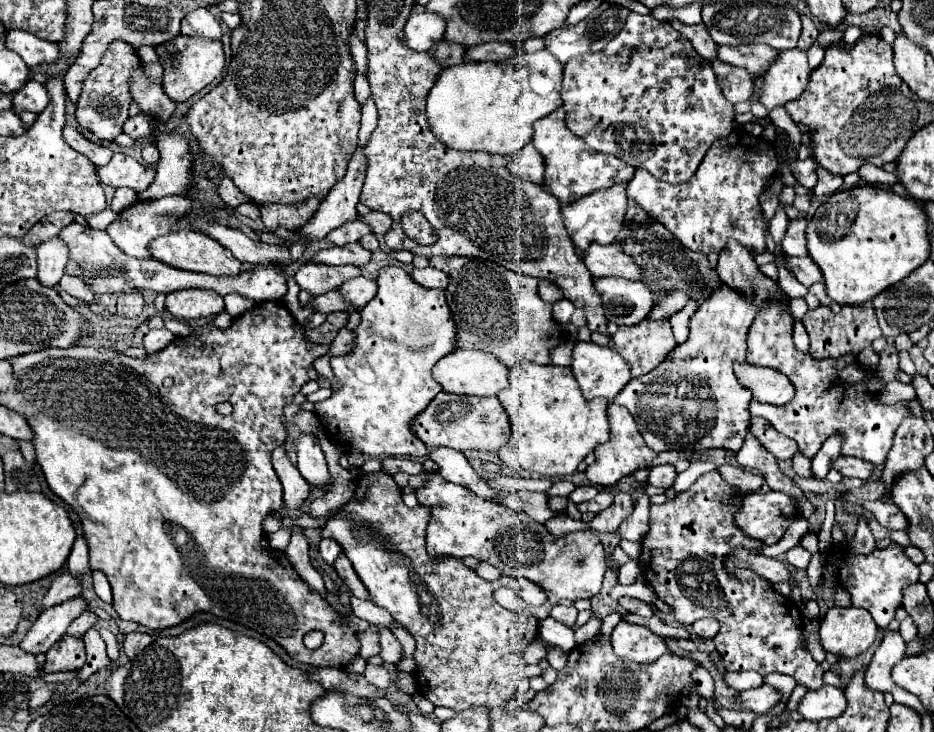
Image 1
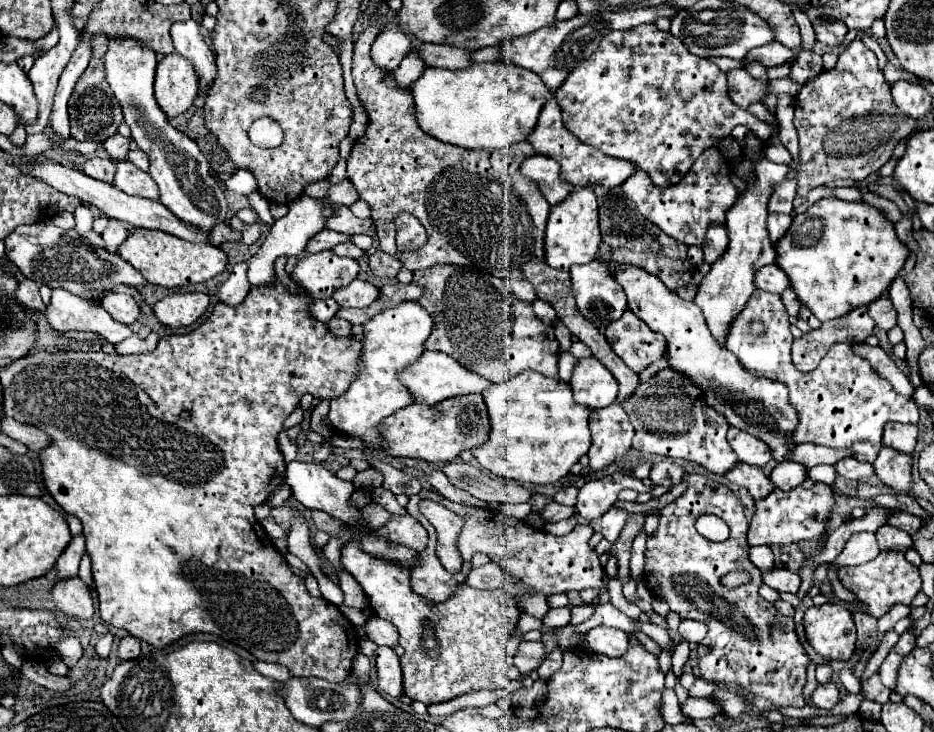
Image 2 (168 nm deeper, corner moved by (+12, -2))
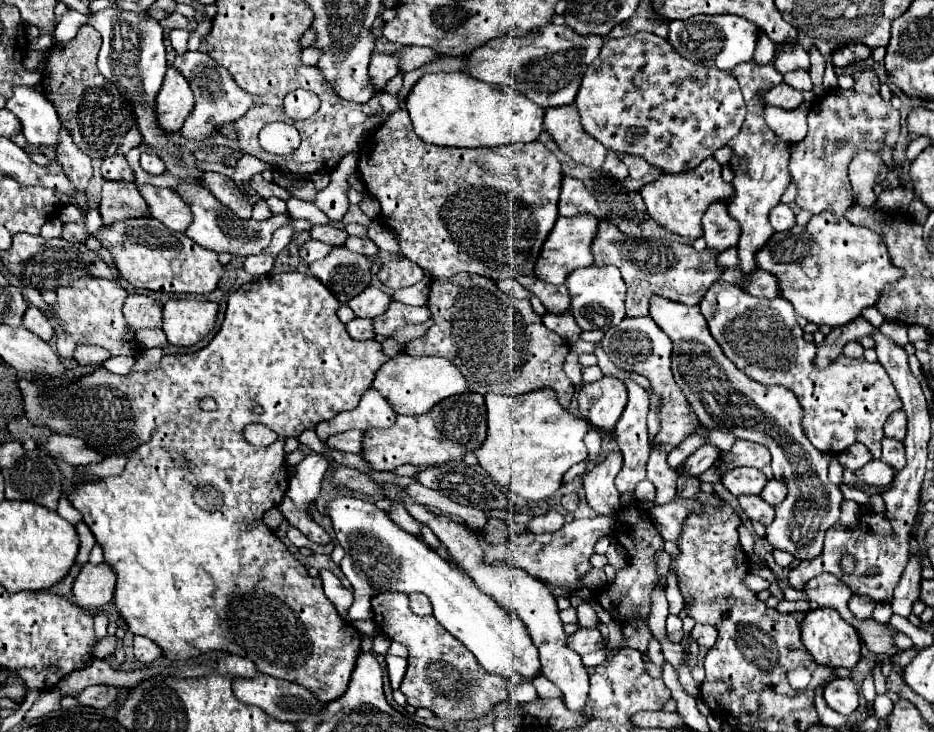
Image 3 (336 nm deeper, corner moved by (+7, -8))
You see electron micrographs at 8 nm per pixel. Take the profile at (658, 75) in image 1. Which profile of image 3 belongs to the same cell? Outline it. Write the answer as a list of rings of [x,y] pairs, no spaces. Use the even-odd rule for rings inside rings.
[[[637,32],[625,38],[609,38],[601,54],[589,64],[575,98],[583,130],[613,152],[645,158],[665,174],[685,174],[699,166],[717,148],[737,136],[746,116],[737,80],[731,72],[693,64],[675,52],[667,38]]]

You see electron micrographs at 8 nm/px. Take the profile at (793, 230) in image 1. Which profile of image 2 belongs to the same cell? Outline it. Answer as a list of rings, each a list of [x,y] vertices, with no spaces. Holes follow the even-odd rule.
[[[770,214],[768,216],[768,232],[770,232],[772,242],[782,238],[782,234],[788,230],[790,222],[792,222],[790,214]]]

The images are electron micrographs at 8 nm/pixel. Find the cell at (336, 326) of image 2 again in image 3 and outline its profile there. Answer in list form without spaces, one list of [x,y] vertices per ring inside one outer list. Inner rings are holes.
[[[353,318],[349,324],[347,324],[347,332],[351,338],[355,340],[371,340],[375,338],[373,330],[371,330],[371,320],[363,320],[363,318]]]

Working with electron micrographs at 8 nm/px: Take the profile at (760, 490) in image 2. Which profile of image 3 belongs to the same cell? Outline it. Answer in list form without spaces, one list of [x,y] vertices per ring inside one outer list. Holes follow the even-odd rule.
[[[751,494],[751,496],[739,496],[739,504],[745,510],[745,514],[749,516],[751,522],[763,522],[765,526],[773,522],[775,516],[775,508],[771,504],[767,504],[759,494]]]

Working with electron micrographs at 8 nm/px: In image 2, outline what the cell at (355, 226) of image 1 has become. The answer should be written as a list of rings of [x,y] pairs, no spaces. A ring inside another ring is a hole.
[[[322,230],[320,234],[316,234],[316,238],[312,238],[312,242],[308,242],[306,252],[312,254],[312,252],[322,252],[322,250],[332,250],[332,246],[336,246],[338,242],[346,242],[346,240],[350,240],[350,236],[338,234],[332,230]]]

